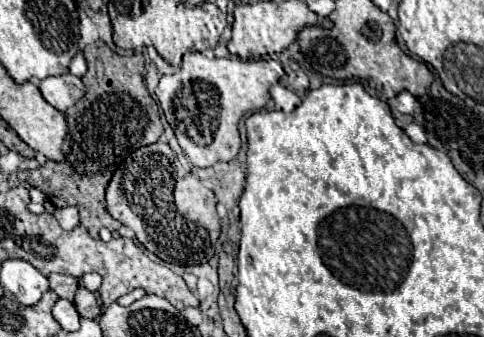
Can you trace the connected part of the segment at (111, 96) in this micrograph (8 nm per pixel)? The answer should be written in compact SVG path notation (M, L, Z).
M94 42L86 46L84 54L88 62L88 72L82 76L86 94L76 106L66 110L68 136L64 140L64 160L46 162L36 170L24 170L20 174L26 174L24 180L34 188L40 188L56 208L76 206L82 216L80 224L92 234L92 238L94 234L100 238L100 228L118 230L122 226L108 214L104 202L104 192L116 170L116 162L120 162L130 150L138 148L140 142L142 146L156 142L162 136L164 126L160 122L158 104L144 86L142 52L120 56L104 42Z

